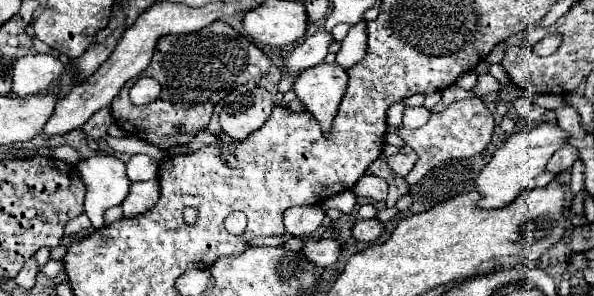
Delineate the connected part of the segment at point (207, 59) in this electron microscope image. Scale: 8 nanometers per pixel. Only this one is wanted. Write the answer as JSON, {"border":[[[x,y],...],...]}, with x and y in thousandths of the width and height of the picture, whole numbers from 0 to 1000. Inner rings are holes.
{"border":[[[364,71],[320,118],[273,125],[263,152],[253,220],[205,294],[185,368],[199,429],[205,429],[205,443],[219,463],[266,490],[269,503],[313,490],[327,470],[327,456],[333,456],[333,443],[350,422],[360,361],[391,301],[414,280],[434,280],[434,267],[451,247],[455,220],[455,193],[441,179],[428,145],[397,111],[384,78]],[[236,260],[263,267],[273,307],[256,348],[229,361],[222,355],[215,307]],[[296,422],[310,422],[306,456],[296,443]]]}

